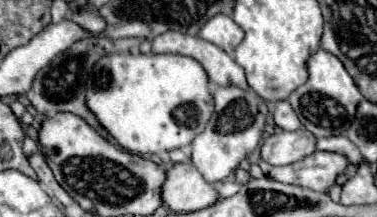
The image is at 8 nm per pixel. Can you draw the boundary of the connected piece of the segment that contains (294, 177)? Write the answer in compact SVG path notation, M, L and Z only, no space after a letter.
M315 151L303 163L275 167L275 165L267 165L265 161L259 161L259 167L273 181L299 185L299 187L313 189L313 191L327 191L335 183L335 177L341 171L345 171L347 163L349 163L347 157L341 153Z

